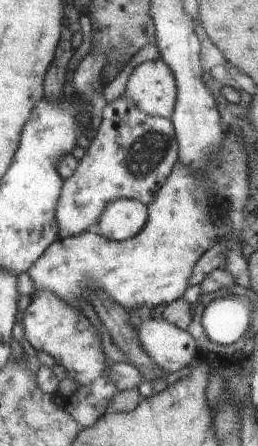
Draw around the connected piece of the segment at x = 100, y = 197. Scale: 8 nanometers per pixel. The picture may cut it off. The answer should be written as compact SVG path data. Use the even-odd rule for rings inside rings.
M127 96L109 102L96 126L97 135L91 139L91 145L73 175L64 179L56 206L63 238L77 236L93 224L99 224L107 206L121 198L138 200L147 207L155 200L180 158L179 143L171 122L145 114Z

